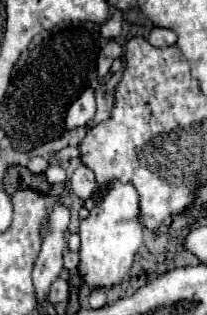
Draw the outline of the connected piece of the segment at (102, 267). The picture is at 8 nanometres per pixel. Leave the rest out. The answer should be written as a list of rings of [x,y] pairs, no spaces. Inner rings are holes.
[[[113,181],[105,189],[97,189],[105,195],[101,205],[91,209],[91,215],[81,221],[79,237],[79,275],[89,289],[107,289],[123,283],[129,277],[133,257],[143,243],[143,225],[139,221],[139,195],[131,183]]]

